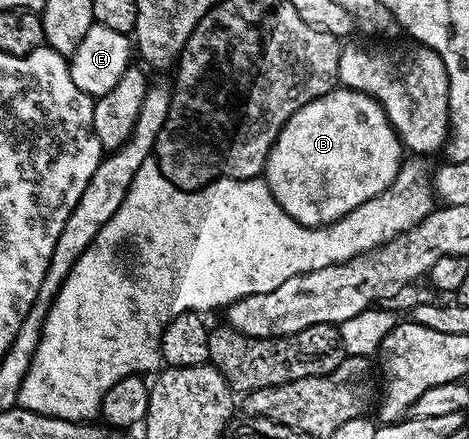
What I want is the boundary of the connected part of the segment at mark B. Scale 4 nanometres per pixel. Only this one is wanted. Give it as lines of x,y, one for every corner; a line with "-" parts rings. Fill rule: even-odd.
339,85
334,90
324,93
324,97
316,97
316,101
308,101
308,105
296,109
296,113
292,113
292,117
288,117
288,121
280,129
280,133
268,153
264,178
272,197
276,197
276,201
282,206
284,213
288,213
288,217
296,220
301,227
327,227
330,223
335,223
340,217
352,213
352,209
364,205
364,201
384,193
388,189
388,185
392,185
392,181
398,176
398,171
401,169
403,162
403,145
398,140
398,134
394,132
394,127
388,121
382,106
364,93

